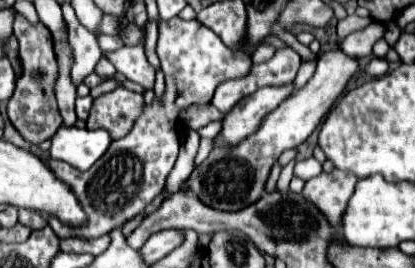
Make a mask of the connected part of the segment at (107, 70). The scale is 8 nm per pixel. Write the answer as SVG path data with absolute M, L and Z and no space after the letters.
M101 58L99 62L97 62L97 66L95 66L95 74L97 76L105 76L105 78L113 78L115 76L115 66L109 62L109 60L105 60L105 58Z

